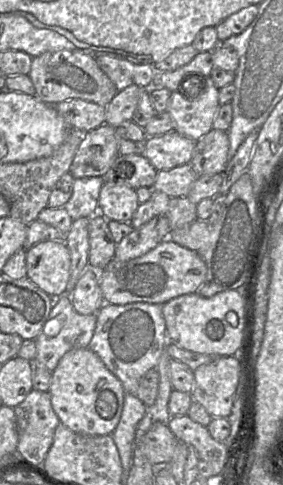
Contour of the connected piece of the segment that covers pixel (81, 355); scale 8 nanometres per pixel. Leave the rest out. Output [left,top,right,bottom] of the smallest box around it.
[49,347,125,435]

